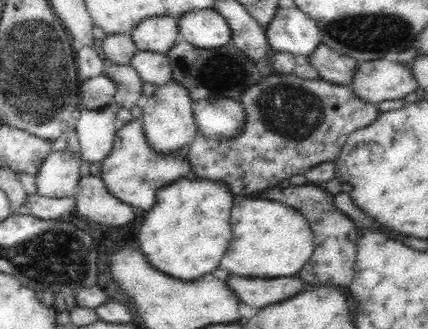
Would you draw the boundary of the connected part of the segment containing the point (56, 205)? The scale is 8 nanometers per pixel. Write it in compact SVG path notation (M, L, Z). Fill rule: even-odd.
M39 194L27 196L23 203L23 214L29 214L42 220L54 220L63 213L75 210L75 196L45 197Z

